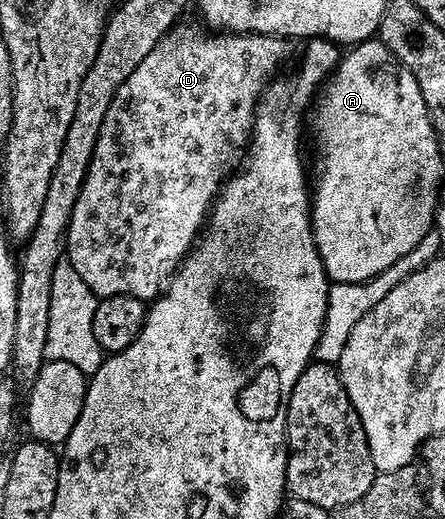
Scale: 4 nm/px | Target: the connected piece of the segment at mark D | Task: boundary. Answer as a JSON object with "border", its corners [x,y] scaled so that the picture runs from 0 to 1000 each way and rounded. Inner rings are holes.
{"border":[[[396,46],[391,56],[382,56],[353,83],[353,91],[344,91],[344,98],[335,98],[335,106],[317,114],[299,145],[290,145],[290,152],[281,152],[281,160],[263,168],[263,183],[254,183],[254,198],[245,198],[245,214],[236,214],[236,229],[227,237],[227,252],[209,283],[209,306],[196,324],[182,376],[173,376],[173,391],[164,399],[160,426],[151,434],[146,495],[222,576],[281,568],[308,572],[324,584],[337,584],[364,566],[384,528],[400,518],[402,505],[429,486],[440,470],[465,424],[467,408],[483,382],[492,378],[492,366],[501,362],[501,351],[544,312],[560,277],[564,243],[573,237],[578,197],[589,189],[591,175],[611,150],[629,139],[625,137],[627,123],[645,110],[647,81],[634,71],[593,64],[467,60],[456,52],[445,56],[438,48],[411,46]]]}

